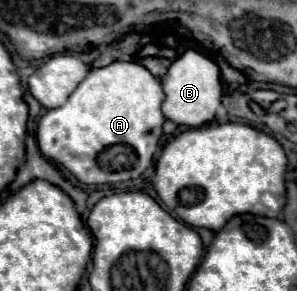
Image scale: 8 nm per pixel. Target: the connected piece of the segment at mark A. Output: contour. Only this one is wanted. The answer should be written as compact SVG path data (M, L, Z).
M113 61L107 67L91 69L87 77L77 85L67 103L59 109L49 109L37 127L37 143L41 153L47 159L61 163L69 169L81 183L97 185L97 183L119 183L137 179L151 163L159 145L159 137L163 135L161 125L165 121L161 113L161 103L165 93L155 75L151 75L139 63L121 63Z

